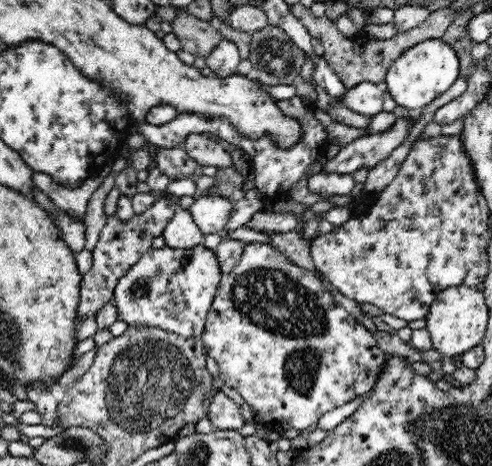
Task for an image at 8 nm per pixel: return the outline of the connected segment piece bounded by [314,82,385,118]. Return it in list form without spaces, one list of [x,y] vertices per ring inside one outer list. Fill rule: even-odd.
[[[362,82],[354,88],[348,88],[344,96],[332,98],[326,94],[322,88],[316,88],[317,100],[314,107],[325,112],[325,108],[332,105],[344,105],[348,109],[356,111],[366,117],[374,117],[382,112],[382,96],[384,96],[384,84],[374,84],[372,82]]]

